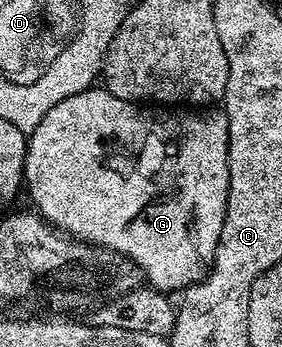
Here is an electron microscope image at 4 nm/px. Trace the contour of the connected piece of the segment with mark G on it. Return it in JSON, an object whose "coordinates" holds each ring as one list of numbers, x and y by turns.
{"coordinates":[[95,85,84,93,76,93,72,97,64,97,60,105,48,109,44,113,44,121,29,132,26,140,26,164,24,165,24,191,30,194,33,210,41,215,46,222,79,239,82,243,93,243,106,251,114,252,123,260,131,259,142,270,147,284,154,290,163,293,181,293,188,287,205,279,214,265,214,254,220,241,220,229,224,229,224,217,228,205,228,117,222,109,182,109,177,115,174,109,151,109,146,105,129,103,127,99,116,97,105,86]]}

